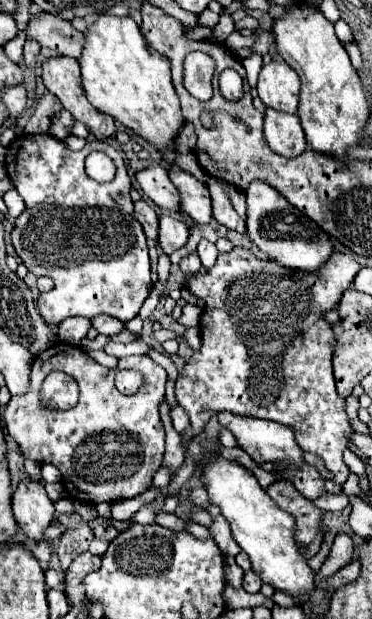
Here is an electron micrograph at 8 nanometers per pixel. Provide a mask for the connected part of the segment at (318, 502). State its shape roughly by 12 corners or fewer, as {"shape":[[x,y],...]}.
{"shape":[[321,494],[313,506],[323,512],[335,512],[349,504],[345,494]]}

